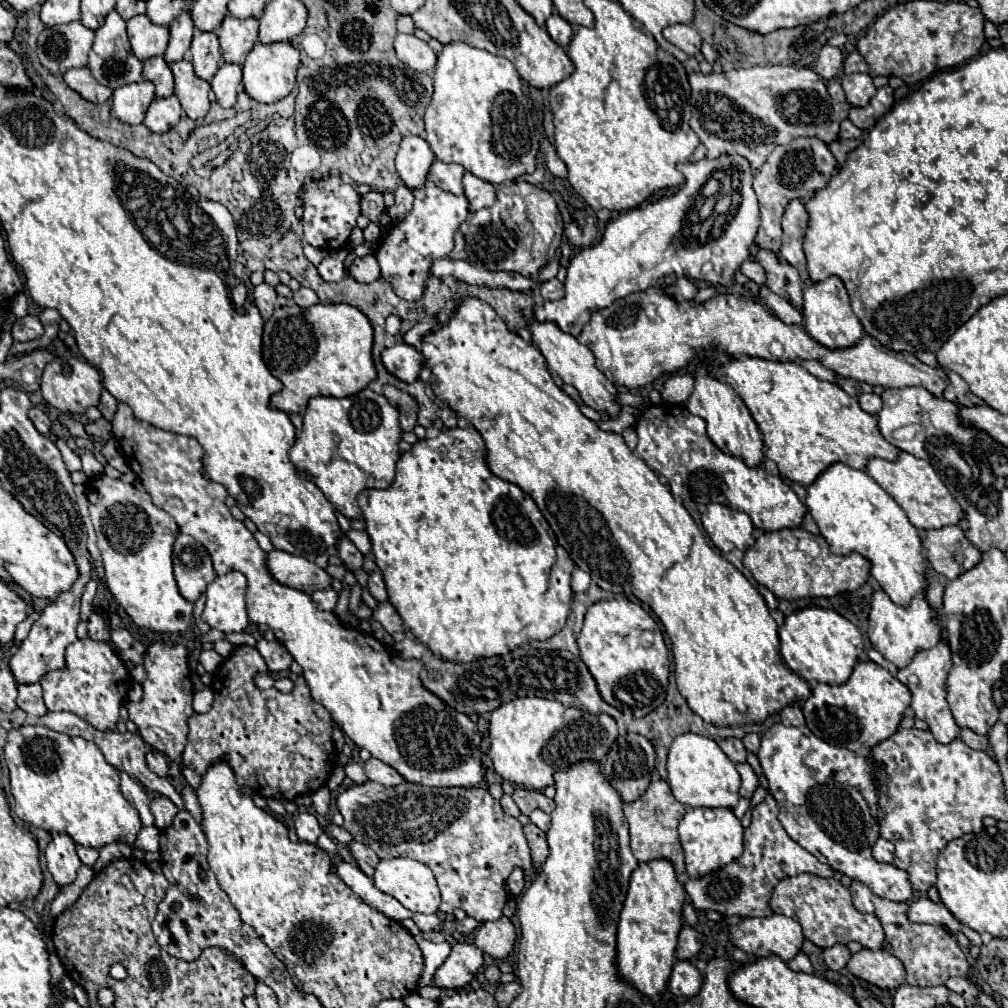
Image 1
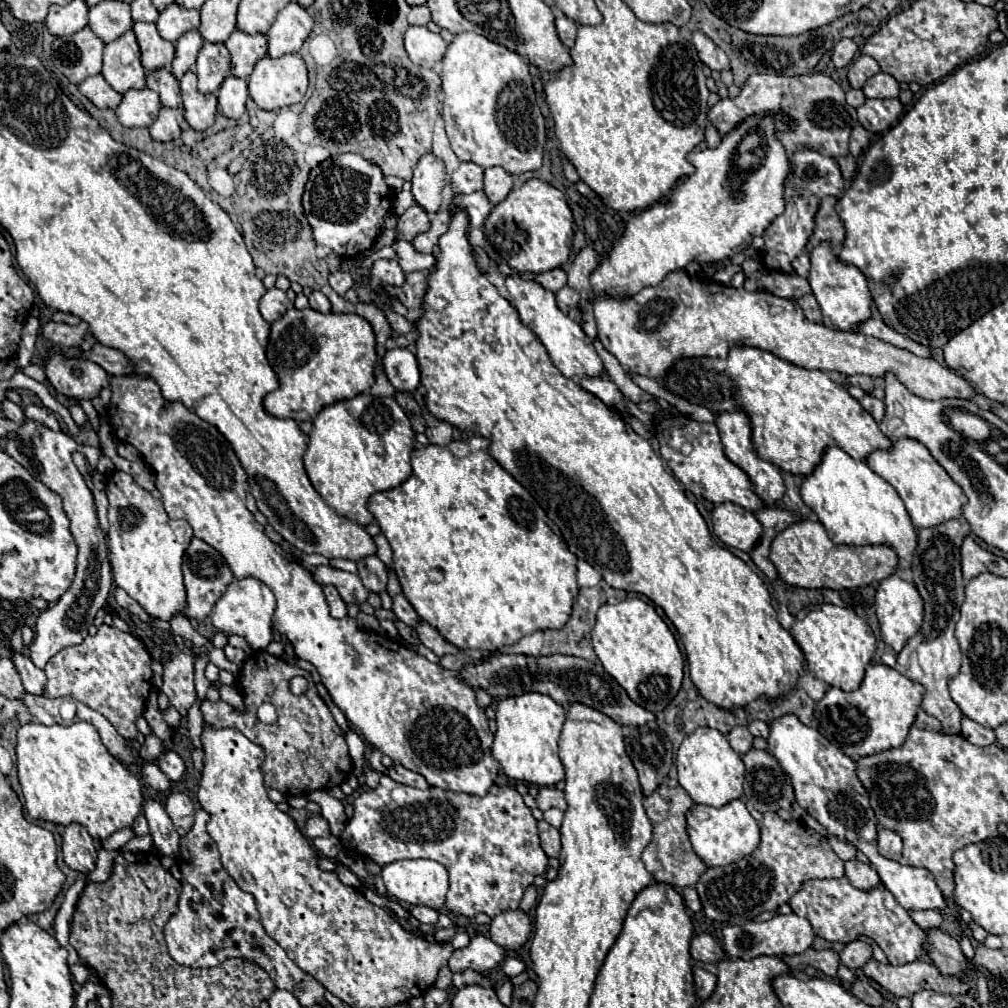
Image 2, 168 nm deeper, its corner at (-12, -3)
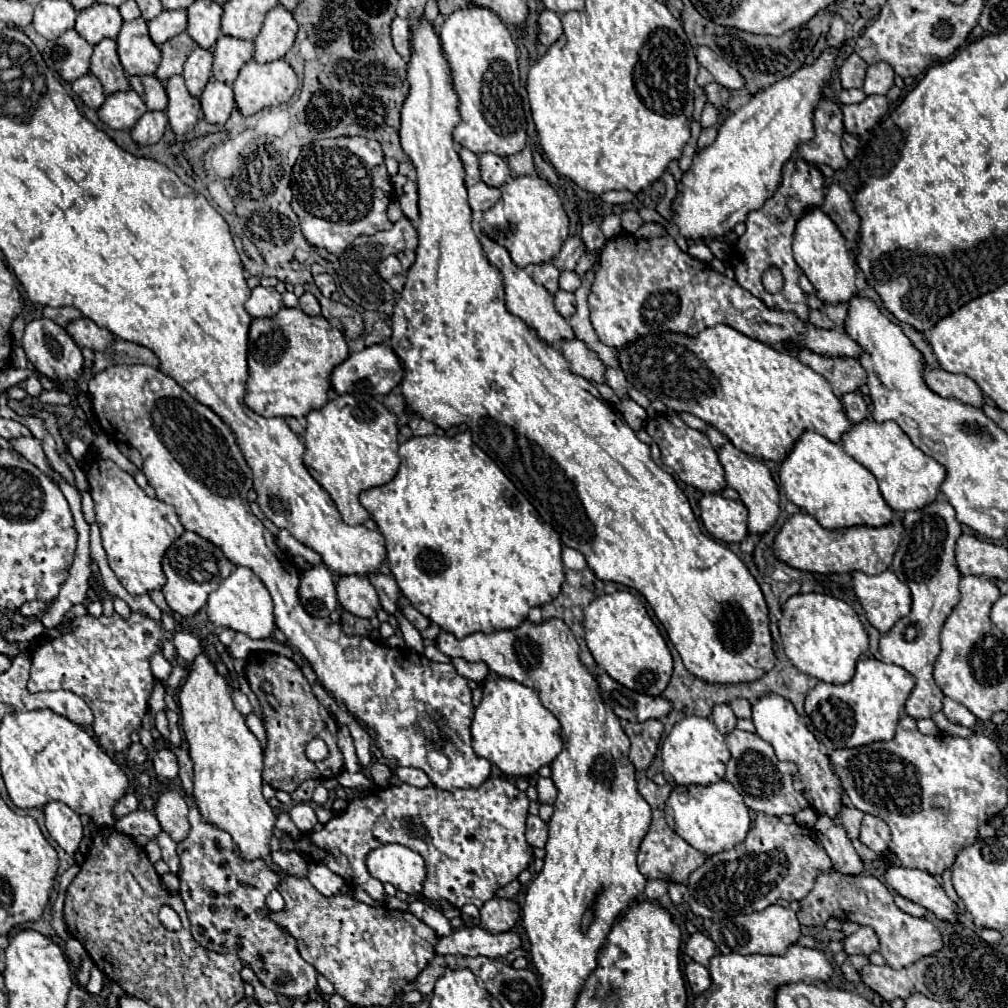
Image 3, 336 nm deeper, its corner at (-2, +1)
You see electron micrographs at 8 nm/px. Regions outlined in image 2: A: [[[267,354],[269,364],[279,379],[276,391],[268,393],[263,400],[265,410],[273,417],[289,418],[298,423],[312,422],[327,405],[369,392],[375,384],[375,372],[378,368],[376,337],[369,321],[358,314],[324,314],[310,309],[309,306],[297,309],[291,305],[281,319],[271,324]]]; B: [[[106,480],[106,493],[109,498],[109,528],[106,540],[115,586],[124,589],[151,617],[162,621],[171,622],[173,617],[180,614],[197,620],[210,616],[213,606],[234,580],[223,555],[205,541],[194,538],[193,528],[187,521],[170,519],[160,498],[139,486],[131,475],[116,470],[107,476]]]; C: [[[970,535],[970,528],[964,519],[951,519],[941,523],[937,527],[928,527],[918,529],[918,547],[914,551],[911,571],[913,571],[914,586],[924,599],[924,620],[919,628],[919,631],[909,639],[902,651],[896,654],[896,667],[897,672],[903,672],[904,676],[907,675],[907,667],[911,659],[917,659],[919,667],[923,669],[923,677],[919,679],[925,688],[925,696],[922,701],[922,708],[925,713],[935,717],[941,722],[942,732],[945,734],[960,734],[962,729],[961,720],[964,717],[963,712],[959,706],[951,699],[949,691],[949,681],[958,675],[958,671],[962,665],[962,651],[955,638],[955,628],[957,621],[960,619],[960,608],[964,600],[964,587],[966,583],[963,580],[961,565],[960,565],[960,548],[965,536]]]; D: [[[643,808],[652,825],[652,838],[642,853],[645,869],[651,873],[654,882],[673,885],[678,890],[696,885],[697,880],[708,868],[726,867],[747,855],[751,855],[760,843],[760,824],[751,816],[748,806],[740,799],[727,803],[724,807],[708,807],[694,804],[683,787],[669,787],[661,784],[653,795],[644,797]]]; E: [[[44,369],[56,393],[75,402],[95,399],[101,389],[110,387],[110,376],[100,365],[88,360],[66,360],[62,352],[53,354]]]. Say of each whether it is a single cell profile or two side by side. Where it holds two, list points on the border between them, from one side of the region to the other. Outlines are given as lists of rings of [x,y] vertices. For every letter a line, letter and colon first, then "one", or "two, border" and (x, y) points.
A: one
B: two, border (193, 537), (184, 550), (181, 561), (181, 572), (186, 591), (184, 613)
C: one
D: two, border (694, 804), (685, 815), (686, 830), (692, 850), (708, 867)
E: one

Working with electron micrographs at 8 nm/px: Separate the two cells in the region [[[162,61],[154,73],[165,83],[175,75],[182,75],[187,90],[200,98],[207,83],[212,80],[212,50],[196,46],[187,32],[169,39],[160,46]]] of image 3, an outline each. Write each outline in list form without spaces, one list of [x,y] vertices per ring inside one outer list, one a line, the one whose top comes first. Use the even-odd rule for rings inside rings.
[[[187,32],[181,33],[163,43],[160,46],[162,61],[154,73],[155,77],[165,83],[175,75],[182,75],[185,60],[191,55],[195,46],[196,44]]]
[[[195,46],[184,64],[183,80],[193,97],[200,98],[207,83],[212,80],[212,50]]]

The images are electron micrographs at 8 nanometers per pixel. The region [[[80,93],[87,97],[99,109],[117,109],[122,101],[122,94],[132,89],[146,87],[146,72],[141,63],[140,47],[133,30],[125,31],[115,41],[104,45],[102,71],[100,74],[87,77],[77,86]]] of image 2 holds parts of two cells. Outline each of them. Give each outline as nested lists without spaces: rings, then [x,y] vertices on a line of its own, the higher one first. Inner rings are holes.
[[[133,30],[104,45],[100,75],[120,94],[146,87],[146,72]]]
[[[102,75],[87,77],[77,86],[80,93],[87,97],[99,109],[117,109],[122,101],[122,94],[117,93],[107,84]]]

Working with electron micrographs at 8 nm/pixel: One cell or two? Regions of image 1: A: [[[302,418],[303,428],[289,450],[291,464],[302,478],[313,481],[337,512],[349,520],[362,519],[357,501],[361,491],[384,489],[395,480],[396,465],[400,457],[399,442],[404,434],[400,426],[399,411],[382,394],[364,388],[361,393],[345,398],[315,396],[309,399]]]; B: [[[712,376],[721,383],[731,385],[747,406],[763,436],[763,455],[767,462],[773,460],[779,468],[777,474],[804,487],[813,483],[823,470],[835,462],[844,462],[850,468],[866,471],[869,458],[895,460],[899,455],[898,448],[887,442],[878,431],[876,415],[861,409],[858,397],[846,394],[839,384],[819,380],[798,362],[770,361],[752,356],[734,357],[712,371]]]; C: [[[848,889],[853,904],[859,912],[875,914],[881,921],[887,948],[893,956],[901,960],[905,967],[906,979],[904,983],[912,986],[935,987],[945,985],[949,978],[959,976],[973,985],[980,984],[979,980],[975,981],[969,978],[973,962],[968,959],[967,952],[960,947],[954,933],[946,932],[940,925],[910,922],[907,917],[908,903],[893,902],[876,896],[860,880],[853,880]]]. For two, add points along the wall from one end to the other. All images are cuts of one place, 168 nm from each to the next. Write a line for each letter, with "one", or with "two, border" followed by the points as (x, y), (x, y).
A: one
B: one
C: one

